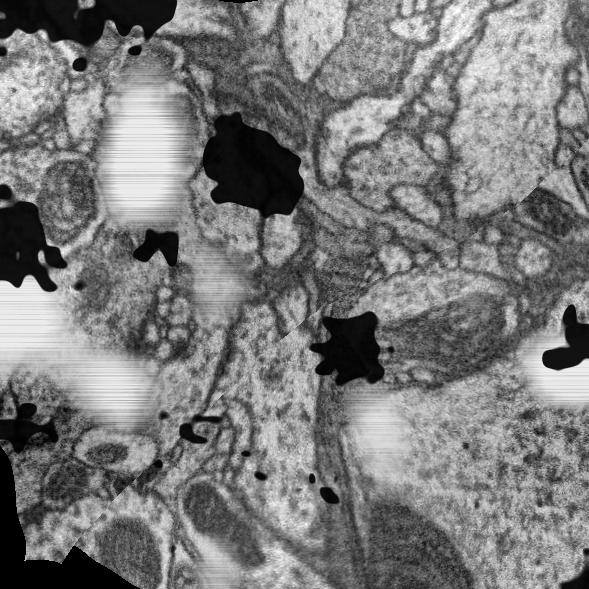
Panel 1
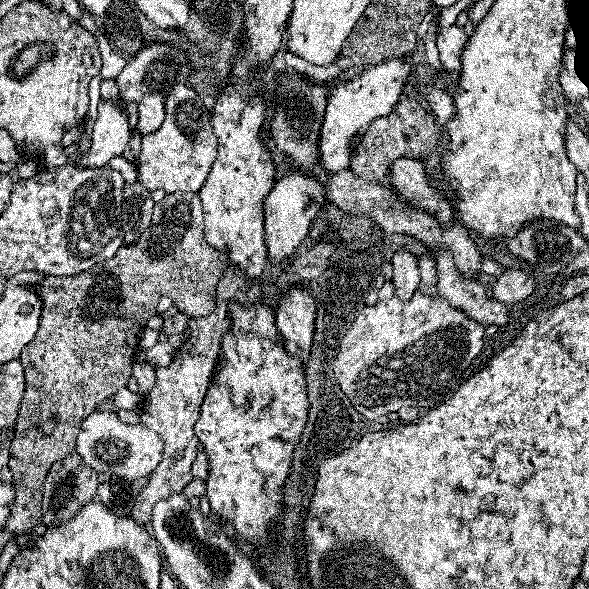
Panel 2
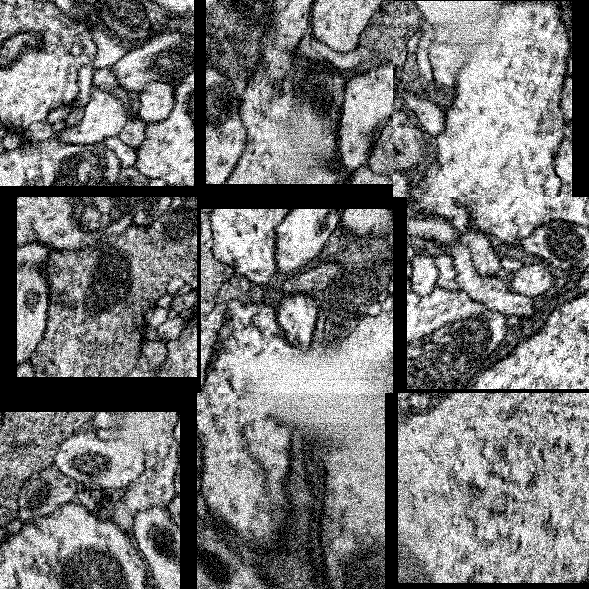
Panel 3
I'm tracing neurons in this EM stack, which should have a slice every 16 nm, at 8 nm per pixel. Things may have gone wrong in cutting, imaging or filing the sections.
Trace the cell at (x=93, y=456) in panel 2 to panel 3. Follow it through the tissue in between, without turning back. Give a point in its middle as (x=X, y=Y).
(x=111, y=464)

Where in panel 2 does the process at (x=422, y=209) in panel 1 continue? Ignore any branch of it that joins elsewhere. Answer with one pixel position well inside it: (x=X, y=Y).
(x=408, y=178)

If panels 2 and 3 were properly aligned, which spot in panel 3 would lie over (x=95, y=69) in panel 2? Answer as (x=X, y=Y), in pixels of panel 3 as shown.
(x=87, y=57)

